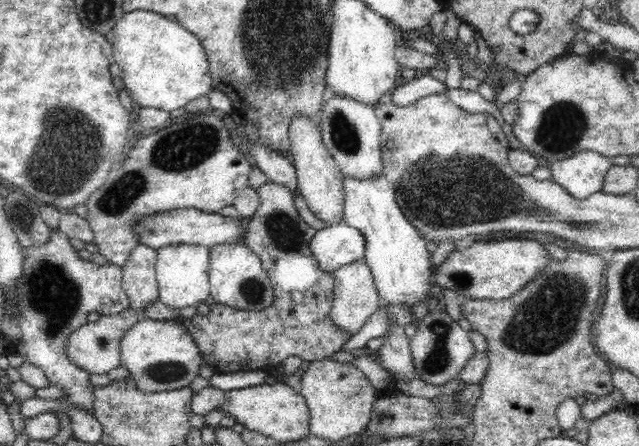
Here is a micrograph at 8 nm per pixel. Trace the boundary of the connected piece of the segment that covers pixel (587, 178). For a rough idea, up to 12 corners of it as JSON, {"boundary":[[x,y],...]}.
{"boundary":[[594,151],[549,166],[578,201],[601,192],[612,168]]}

